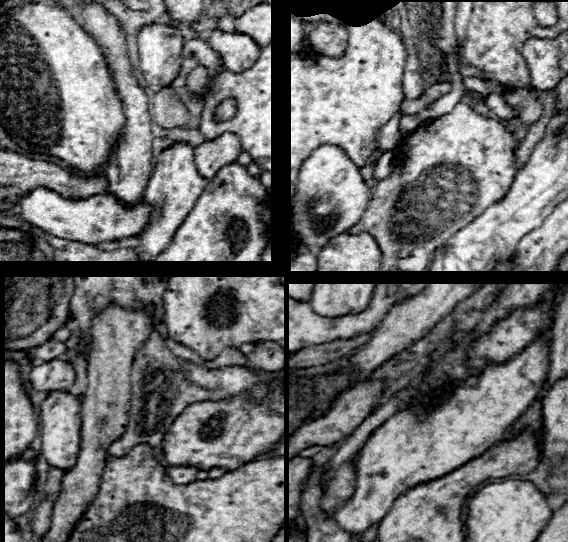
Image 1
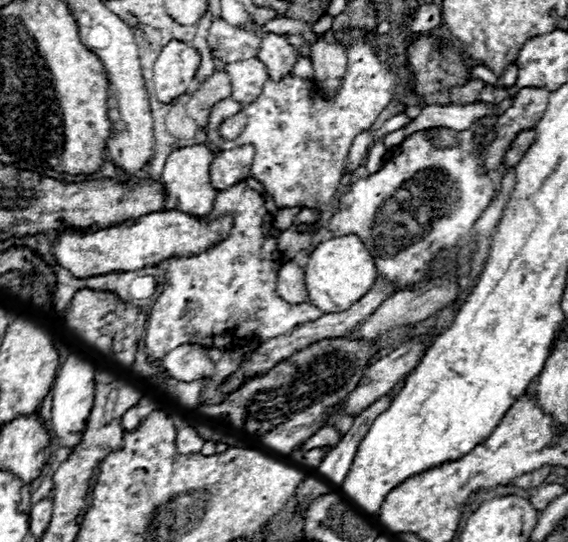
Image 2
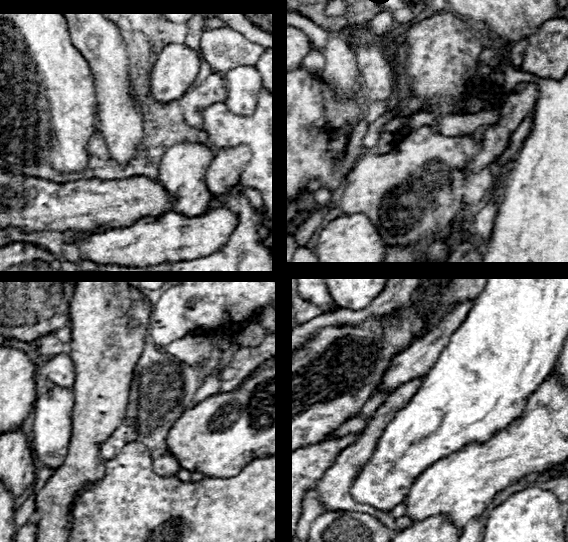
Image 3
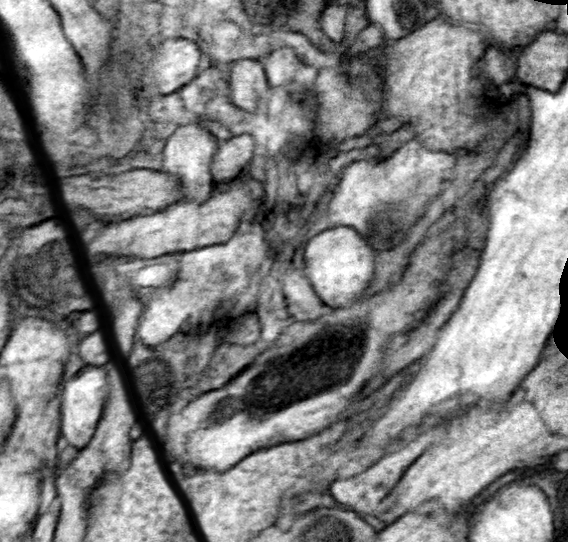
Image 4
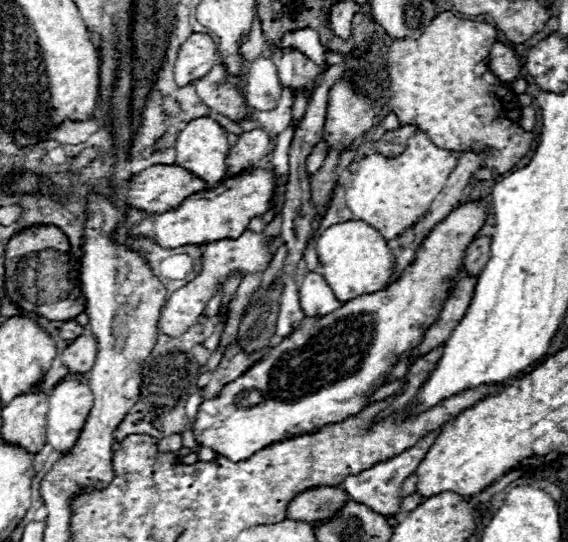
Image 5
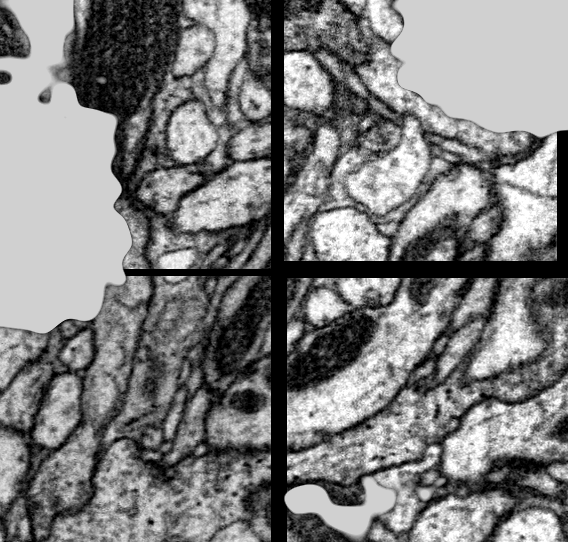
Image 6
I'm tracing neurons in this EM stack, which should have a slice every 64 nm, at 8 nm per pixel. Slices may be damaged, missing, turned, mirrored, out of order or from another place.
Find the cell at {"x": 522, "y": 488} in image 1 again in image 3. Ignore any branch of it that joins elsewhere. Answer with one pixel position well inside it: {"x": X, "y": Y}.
{"x": 524, "y": 541}

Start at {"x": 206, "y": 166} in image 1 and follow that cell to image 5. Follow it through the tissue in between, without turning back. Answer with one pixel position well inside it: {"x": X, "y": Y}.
{"x": 253, "y": 146}

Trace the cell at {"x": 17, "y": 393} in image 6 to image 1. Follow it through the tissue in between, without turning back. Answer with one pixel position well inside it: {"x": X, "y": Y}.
{"x": 11, "y": 486}

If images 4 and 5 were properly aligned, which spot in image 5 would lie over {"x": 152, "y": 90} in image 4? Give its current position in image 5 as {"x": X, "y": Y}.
{"x": 167, "y": 83}

